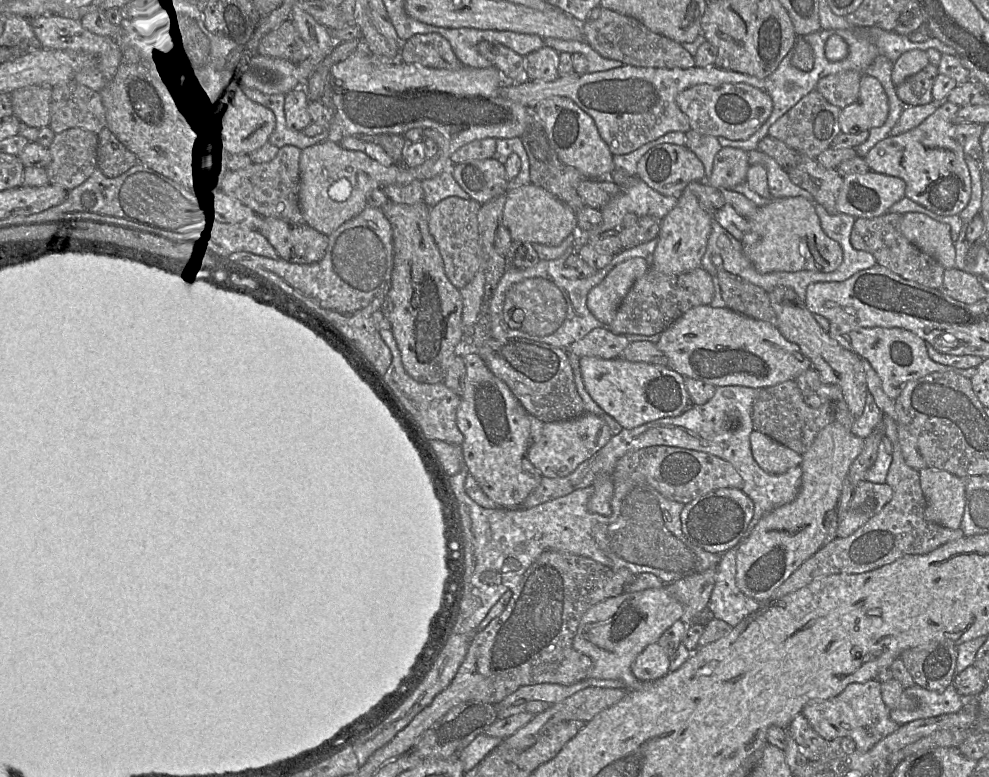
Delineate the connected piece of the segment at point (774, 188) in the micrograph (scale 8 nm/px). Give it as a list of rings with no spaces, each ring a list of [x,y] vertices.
[[[752,150],[748,151],[748,162],[750,165],[760,164],[765,167],[771,198],[801,196],[814,202],[815,205],[818,204],[807,190],[797,186],[790,180],[787,171],[772,157],[758,150]]]

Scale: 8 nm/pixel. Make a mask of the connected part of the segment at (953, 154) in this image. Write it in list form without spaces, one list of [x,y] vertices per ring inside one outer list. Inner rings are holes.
[[[945,100],[919,126],[886,137],[864,156],[871,171],[901,178],[906,183],[905,197],[941,216],[958,215],[971,196],[966,155],[954,134],[953,118],[959,109],[958,105]]]

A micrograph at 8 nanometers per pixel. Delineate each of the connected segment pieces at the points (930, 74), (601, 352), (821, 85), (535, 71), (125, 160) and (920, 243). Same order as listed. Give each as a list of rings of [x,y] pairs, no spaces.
[[[928,64],[896,86],[897,96],[906,106],[926,105],[932,102],[932,89],[938,74],[938,66]]]
[[[605,327],[592,330],[565,350],[580,358],[590,356],[609,360],[621,357],[622,352],[630,343],[625,335],[614,334],[609,327]]]
[[[855,70],[831,74],[818,81],[816,90],[830,104],[843,109],[858,99],[862,76]]]
[[[543,46],[524,57],[525,79],[528,81],[551,82],[559,75],[560,53]]]
[[[106,126],[98,137],[97,167],[107,177],[116,177],[134,166],[138,160]]]
[[[908,212],[901,215],[900,230],[909,242],[934,258],[944,269],[955,267],[955,247],[949,225],[922,213]]]

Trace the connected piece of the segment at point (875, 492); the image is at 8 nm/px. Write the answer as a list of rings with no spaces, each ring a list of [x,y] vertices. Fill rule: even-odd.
[[[861,481],[853,490],[849,507],[842,519],[838,519],[837,537],[846,538],[876,515],[893,496],[886,484]]]

